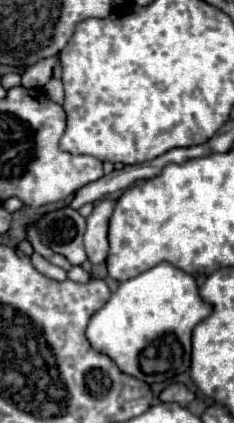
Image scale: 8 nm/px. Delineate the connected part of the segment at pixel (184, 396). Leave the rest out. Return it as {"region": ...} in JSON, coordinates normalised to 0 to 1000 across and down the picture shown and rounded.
{"region":[[[726,908],[684,931],[684,946],[692,950],[761,950],[769,960],[803,960],[829,941],[838,941],[829,927],[812,927],[786,908]]]}

